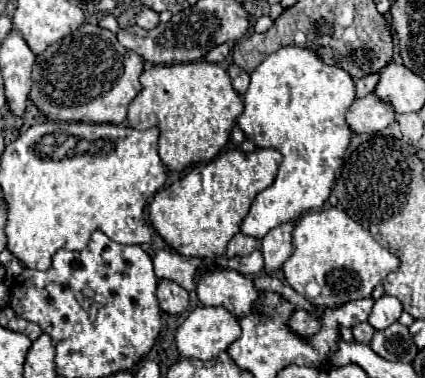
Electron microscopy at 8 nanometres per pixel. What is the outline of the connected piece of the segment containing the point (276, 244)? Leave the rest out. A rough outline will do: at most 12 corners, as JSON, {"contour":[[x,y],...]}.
{"contour":[[293,225],[271,229],[261,239],[263,271],[275,273],[293,253]]}

